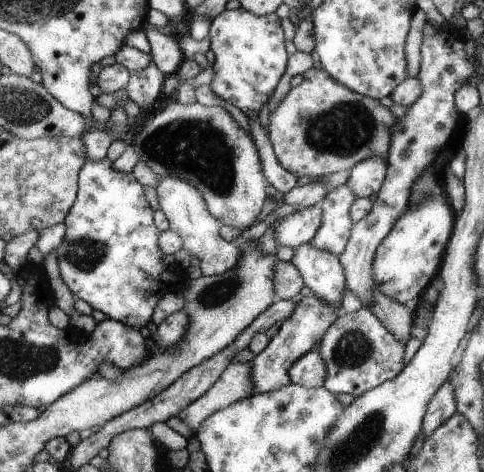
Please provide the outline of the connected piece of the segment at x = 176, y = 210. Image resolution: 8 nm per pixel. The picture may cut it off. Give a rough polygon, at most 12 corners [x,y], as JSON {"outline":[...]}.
{"outline":[[158,178],[158,209],[202,272],[240,258],[222,224],[182,178]]}

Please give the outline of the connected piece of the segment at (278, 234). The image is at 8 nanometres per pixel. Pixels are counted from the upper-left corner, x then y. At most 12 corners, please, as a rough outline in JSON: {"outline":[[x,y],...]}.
{"outline":[[318,204],[289,214],[274,231],[276,244],[294,249],[319,228]]}

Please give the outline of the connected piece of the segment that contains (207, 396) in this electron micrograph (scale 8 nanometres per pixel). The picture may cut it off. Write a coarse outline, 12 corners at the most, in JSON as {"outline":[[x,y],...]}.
{"outline":[[231,361],[213,386],[179,410],[191,429],[253,395],[250,362]]}

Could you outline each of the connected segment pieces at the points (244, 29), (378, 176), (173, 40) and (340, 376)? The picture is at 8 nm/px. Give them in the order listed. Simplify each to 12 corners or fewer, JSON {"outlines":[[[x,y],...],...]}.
{"outlines":[[[275,13],[209,25],[213,94],[257,117],[286,67]],[[386,159],[356,162],[345,183],[356,197],[377,192]],[[155,28],[143,32],[150,57],[165,76],[184,60],[179,37]],[[367,307],[319,341],[325,390],[362,395],[403,367],[406,342]]]}

